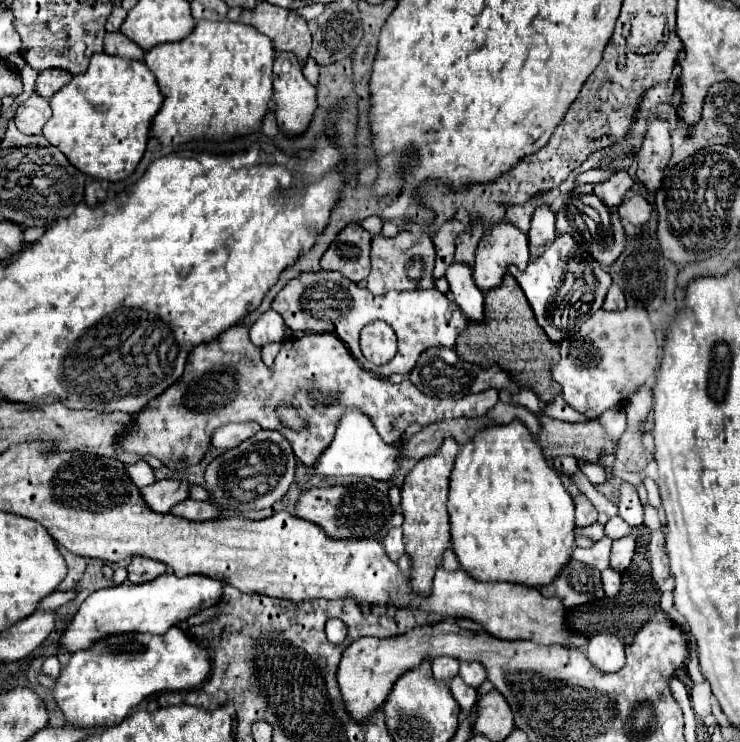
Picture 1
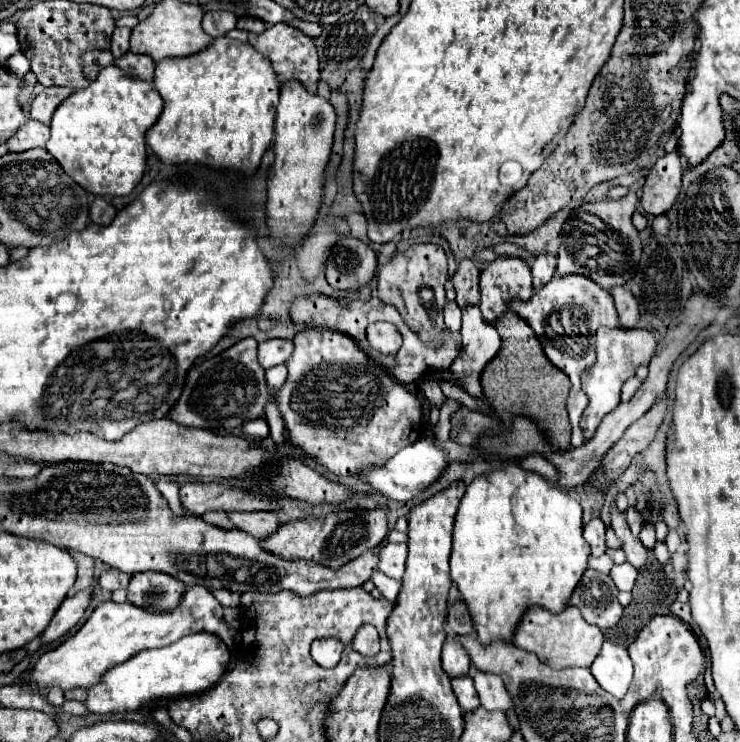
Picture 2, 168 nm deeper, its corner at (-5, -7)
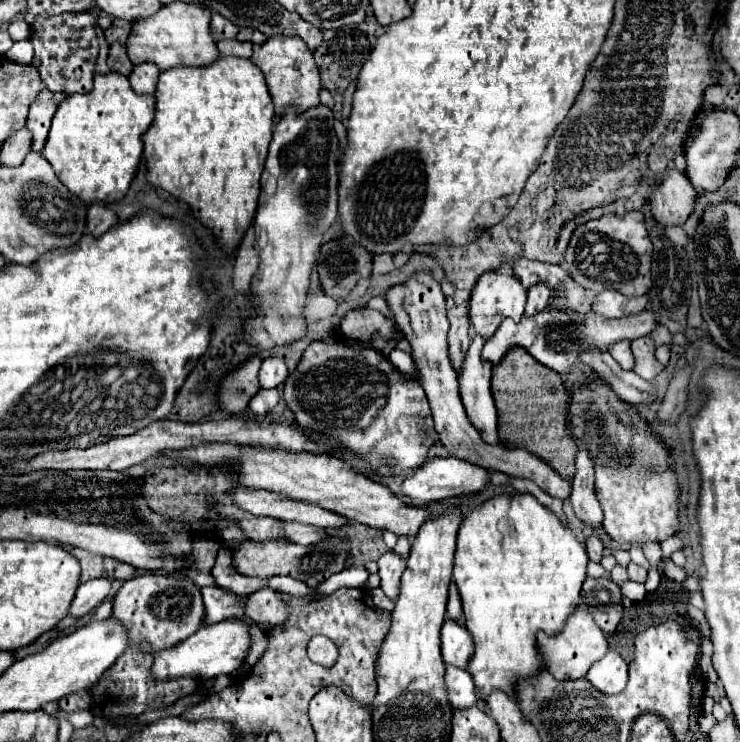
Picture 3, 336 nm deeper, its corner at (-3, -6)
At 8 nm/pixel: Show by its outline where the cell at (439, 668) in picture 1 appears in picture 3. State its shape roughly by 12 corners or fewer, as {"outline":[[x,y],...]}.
{"outline":[[445,620],[441,654],[445,664],[467,668],[473,640],[465,626]]}

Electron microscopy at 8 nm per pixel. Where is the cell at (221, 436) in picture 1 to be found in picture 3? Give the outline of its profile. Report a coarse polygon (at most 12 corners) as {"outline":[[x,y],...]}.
{"outline":[[259,390],[249,410],[261,420],[277,406],[277,390]]}

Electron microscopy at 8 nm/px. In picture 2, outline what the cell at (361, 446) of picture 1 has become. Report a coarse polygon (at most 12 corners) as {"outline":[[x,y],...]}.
{"outline":[[425,437],[361,477],[395,501],[433,485],[451,459]]}

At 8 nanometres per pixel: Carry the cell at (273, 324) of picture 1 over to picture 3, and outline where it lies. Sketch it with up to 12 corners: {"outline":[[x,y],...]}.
{"outline":[[281,356],[263,358],[261,388],[277,388],[287,378]]}

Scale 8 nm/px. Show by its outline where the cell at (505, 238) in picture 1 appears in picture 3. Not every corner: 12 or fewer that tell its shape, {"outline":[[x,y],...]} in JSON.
{"outline":[[485,272],[469,298],[475,332],[491,338],[503,318],[519,322],[519,278]]}

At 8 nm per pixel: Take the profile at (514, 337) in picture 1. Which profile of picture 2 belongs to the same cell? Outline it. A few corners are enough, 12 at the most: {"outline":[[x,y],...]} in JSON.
{"outline":[[513,311],[481,385],[511,427],[529,417],[569,449],[571,381]]}

